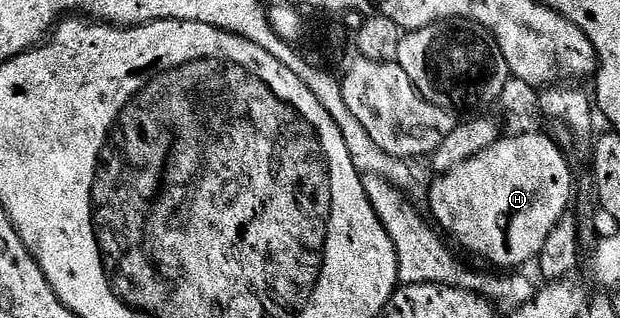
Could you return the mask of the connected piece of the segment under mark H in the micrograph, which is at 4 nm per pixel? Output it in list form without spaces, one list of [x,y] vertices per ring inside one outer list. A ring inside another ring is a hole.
[[[541,133],[530,136],[507,136],[502,137],[494,145],[490,145],[490,149],[486,149],[482,153],[478,153],[474,157],[470,157],[470,161],[462,161],[462,165],[458,165],[454,169],[443,172],[429,186],[426,191],[426,203],[432,206],[431,218],[438,224],[441,232],[453,235],[462,246],[468,251],[473,251],[476,255],[481,255],[484,259],[489,259],[493,263],[491,266],[496,269],[520,269],[523,263],[530,264],[540,254],[543,243],[546,241],[550,231],[554,225],[558,223],[565,211],[569,210],[570,204],[574,199],[574,191],[572,195],[572,171],[568,168],[568,163],[564,160],[564,155],[560,152],[560,147],[552,139],[547,139],[547,134]]]

